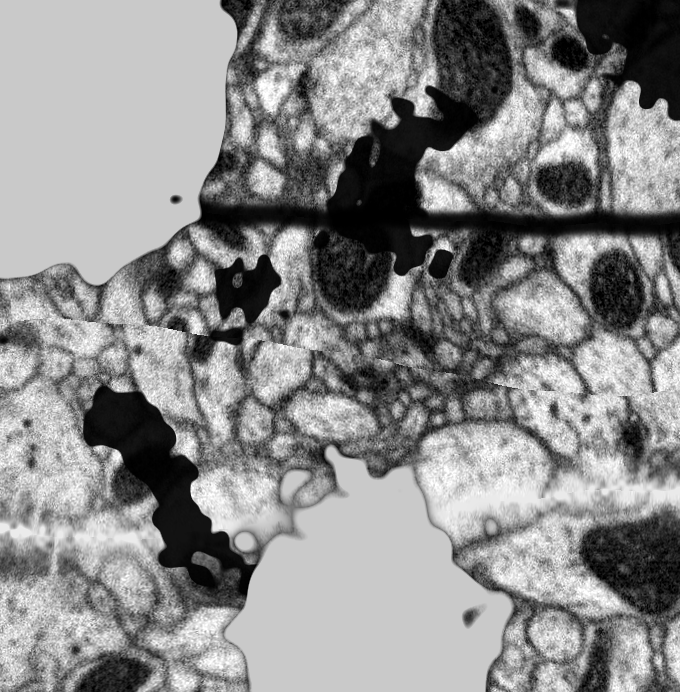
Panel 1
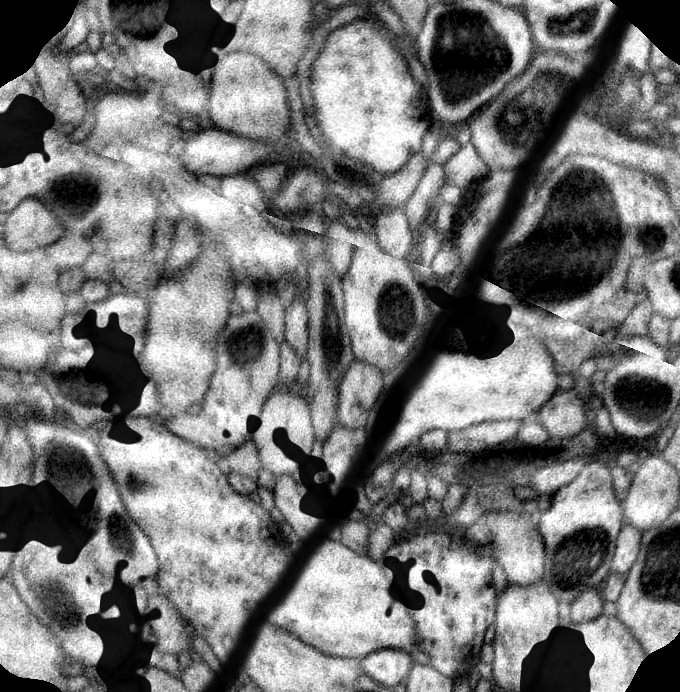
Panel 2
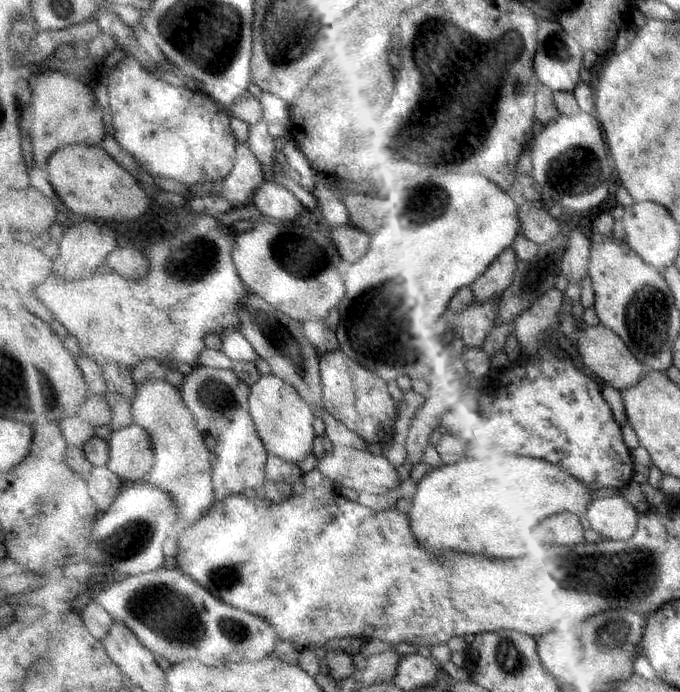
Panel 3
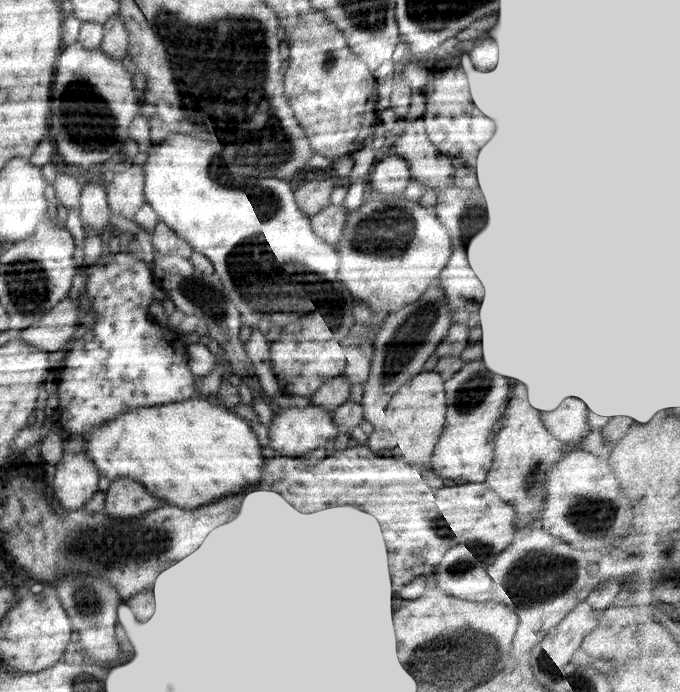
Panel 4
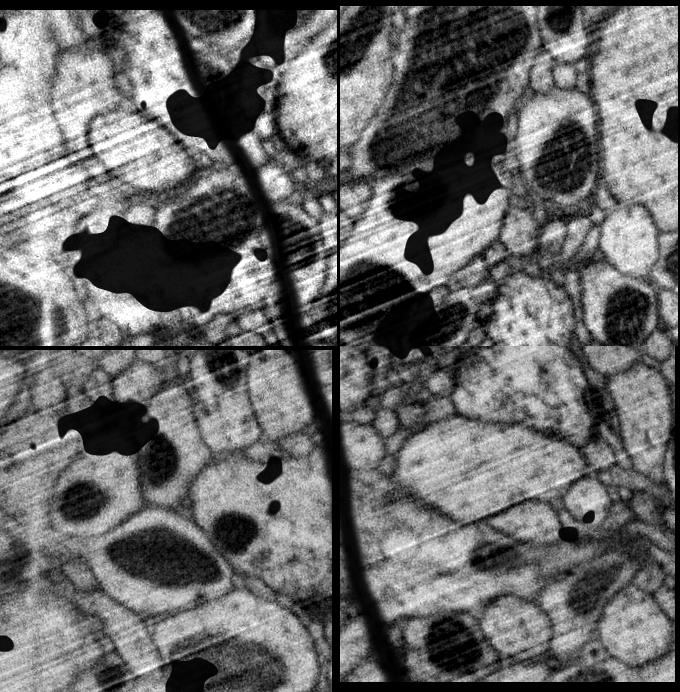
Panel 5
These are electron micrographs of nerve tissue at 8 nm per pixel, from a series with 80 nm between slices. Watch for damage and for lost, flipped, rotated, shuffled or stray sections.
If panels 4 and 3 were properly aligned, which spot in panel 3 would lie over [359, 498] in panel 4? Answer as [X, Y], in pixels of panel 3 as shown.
[323, 541]

